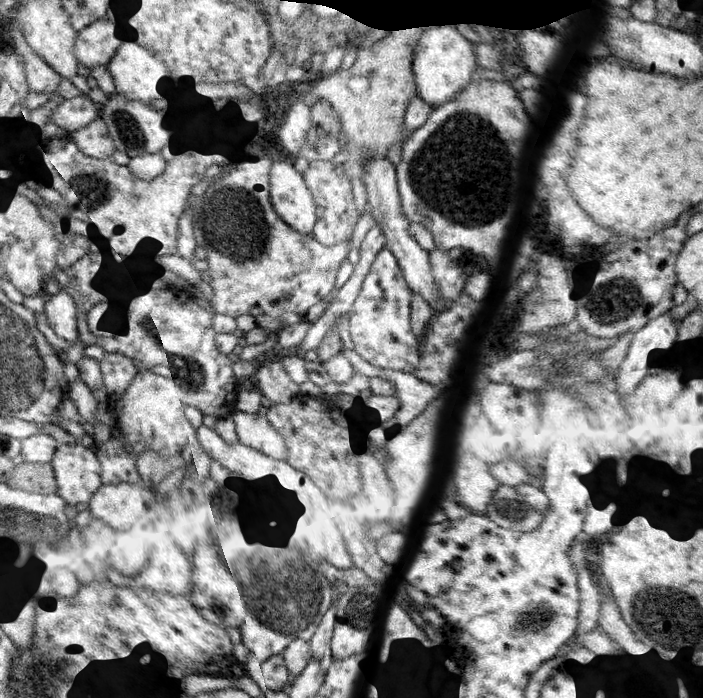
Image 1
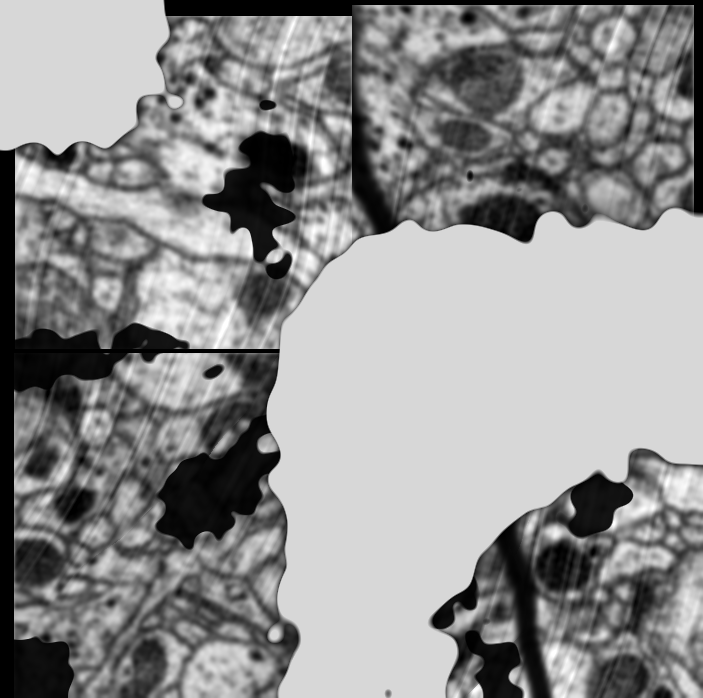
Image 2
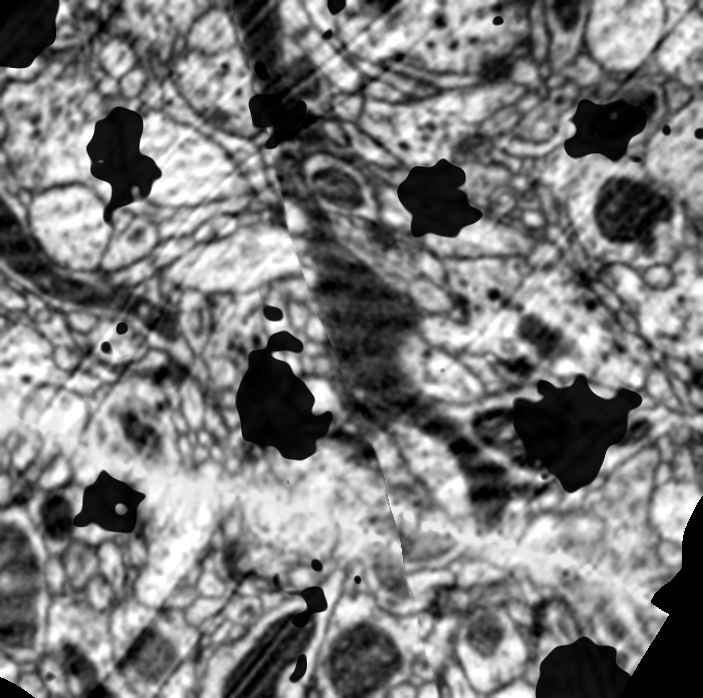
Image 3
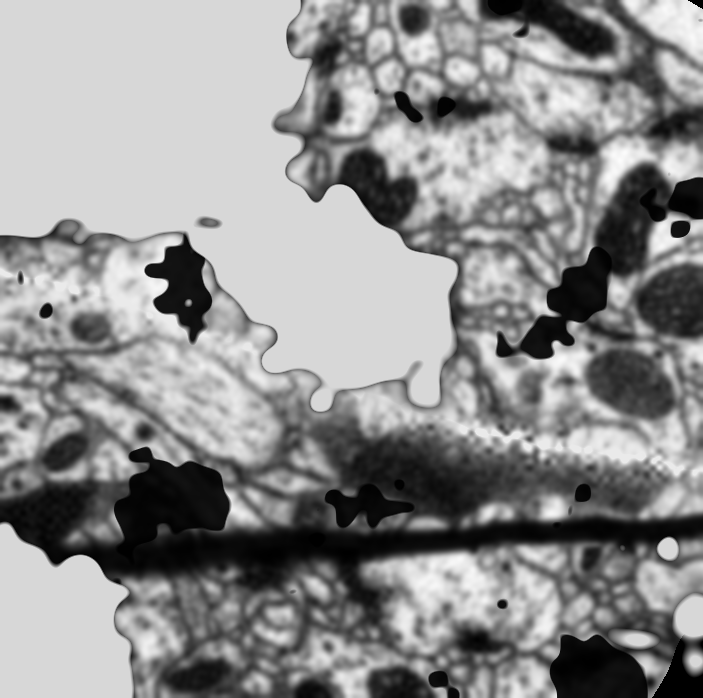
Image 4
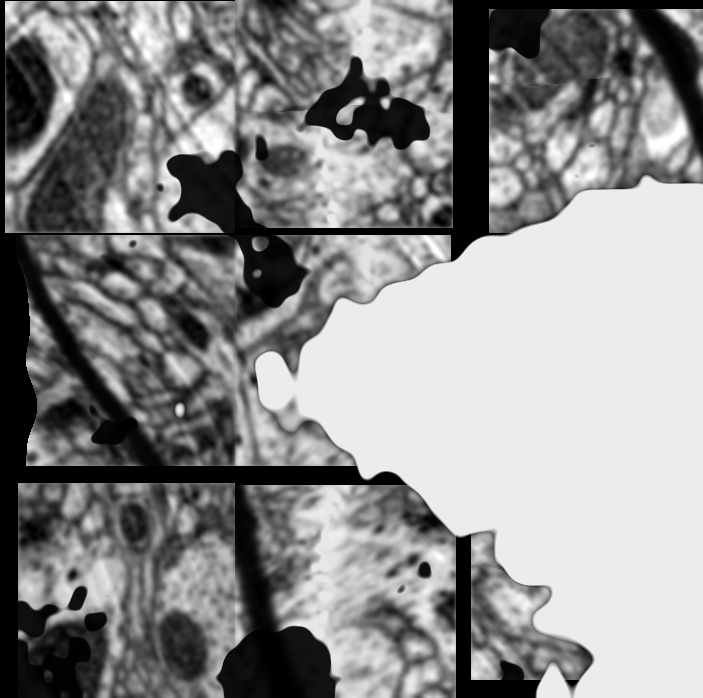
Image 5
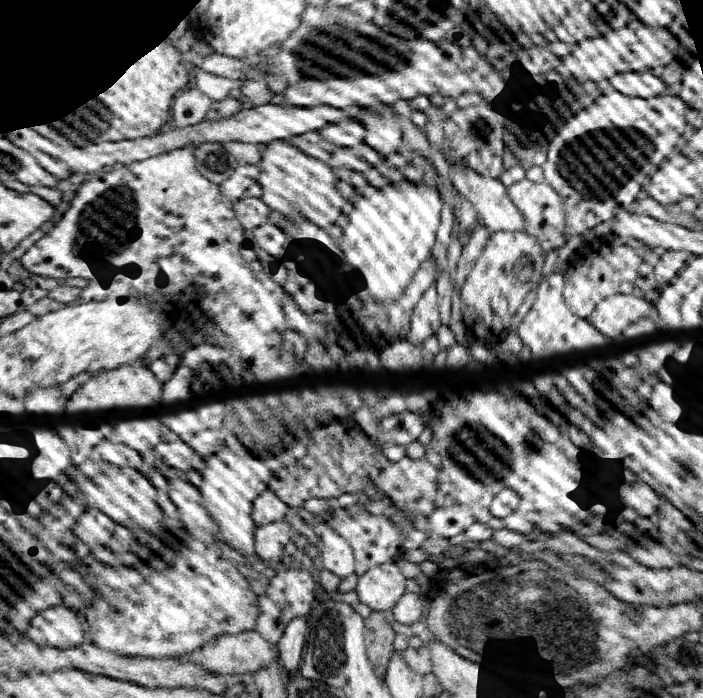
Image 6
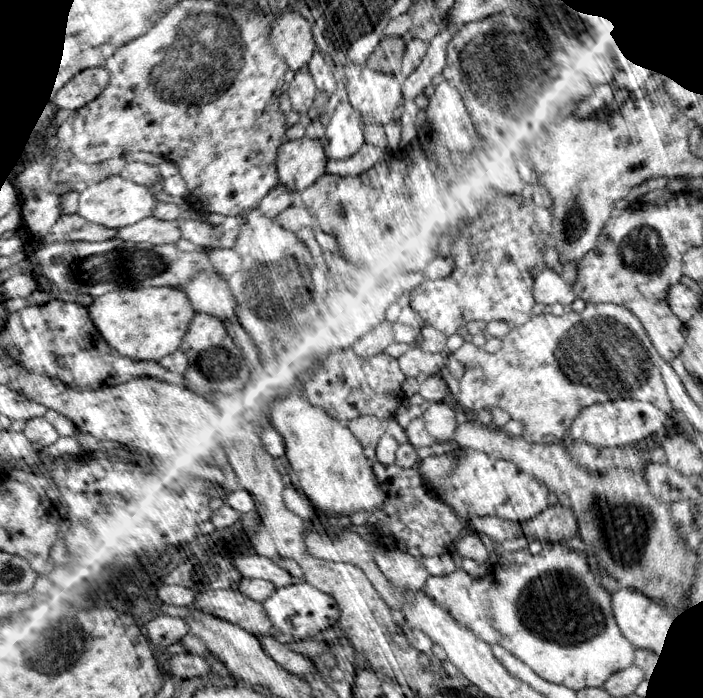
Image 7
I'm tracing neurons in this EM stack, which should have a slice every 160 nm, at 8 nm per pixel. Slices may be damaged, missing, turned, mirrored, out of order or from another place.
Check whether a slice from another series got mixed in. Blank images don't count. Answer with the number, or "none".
none

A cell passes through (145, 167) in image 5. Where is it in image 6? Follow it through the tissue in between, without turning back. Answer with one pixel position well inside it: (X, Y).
(541, 60)

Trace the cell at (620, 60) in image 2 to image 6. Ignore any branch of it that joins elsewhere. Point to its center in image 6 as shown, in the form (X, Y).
(401, 683)

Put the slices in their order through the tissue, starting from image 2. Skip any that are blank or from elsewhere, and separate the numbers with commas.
2, 5, 6, 1, 7, 3, 4

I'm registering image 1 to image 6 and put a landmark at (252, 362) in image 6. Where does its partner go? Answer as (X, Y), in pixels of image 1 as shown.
(366, 574)

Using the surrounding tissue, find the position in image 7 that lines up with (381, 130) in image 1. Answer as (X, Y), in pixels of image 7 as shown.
(625, 547)

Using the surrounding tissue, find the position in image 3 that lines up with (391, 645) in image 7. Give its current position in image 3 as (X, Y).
(476, 184)

